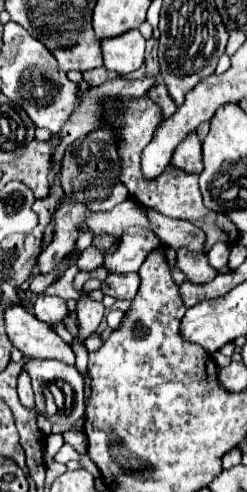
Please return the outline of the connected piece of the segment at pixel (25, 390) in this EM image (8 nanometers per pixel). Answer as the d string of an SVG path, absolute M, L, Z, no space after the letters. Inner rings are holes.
M21 371L19 377L17 377L17 393L19 393L19 399L21 399L21 403L23 403L25 407L35 409L35 407L33 407L33 389L31 389L31 379L29 379L29 375L27 375L25 371Z

